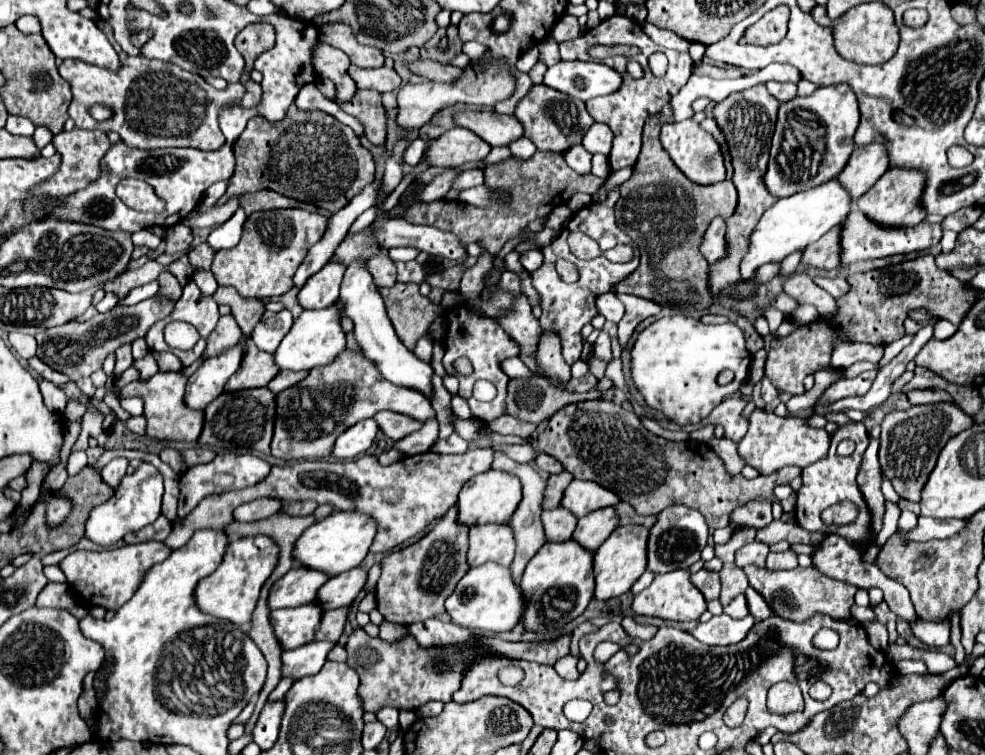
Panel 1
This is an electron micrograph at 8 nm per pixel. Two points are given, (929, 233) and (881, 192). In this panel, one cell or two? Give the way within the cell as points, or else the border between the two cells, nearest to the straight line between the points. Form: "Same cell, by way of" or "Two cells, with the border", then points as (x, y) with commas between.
Two cells, with the border (855, 203), (856, 207), (871, 222), (883, 228), (909, 229), (924, 220)

